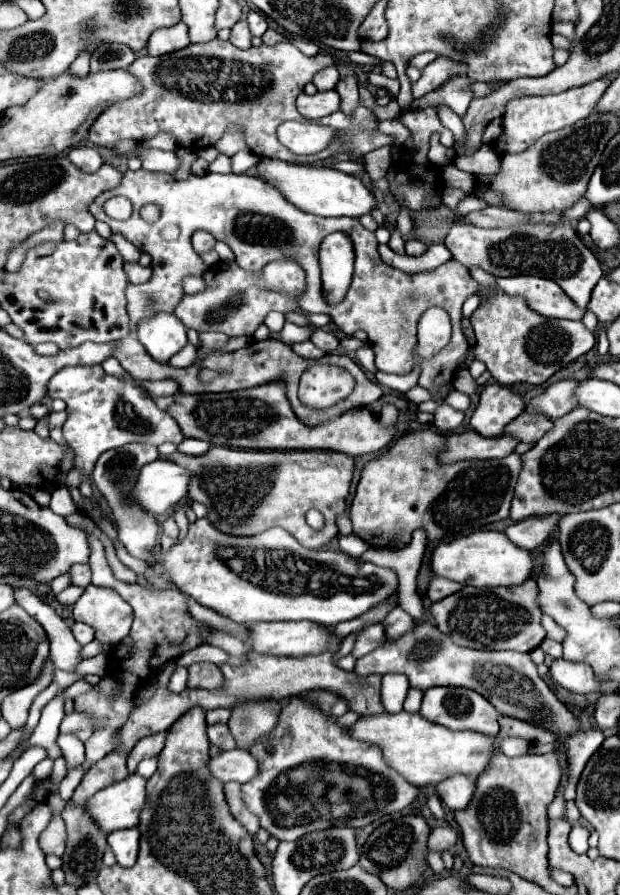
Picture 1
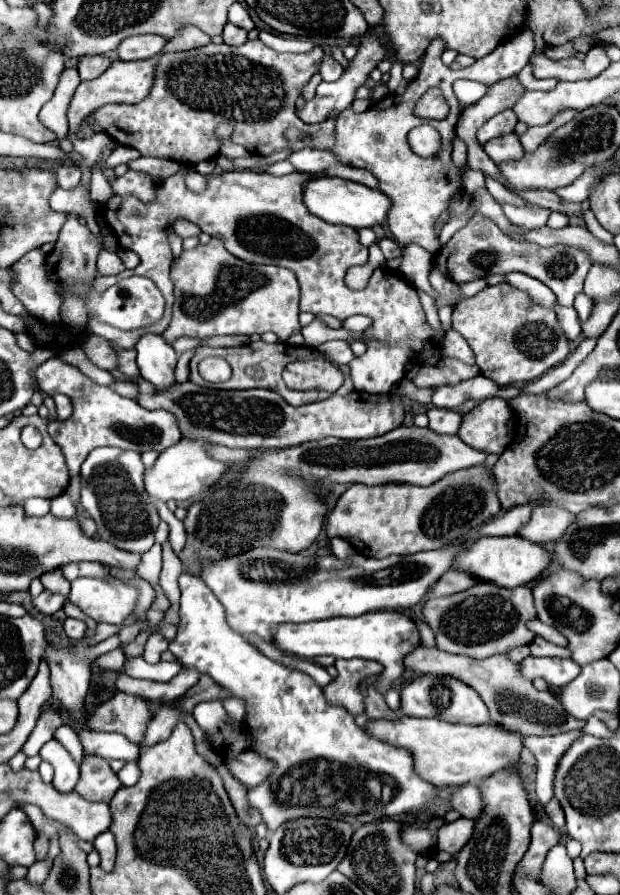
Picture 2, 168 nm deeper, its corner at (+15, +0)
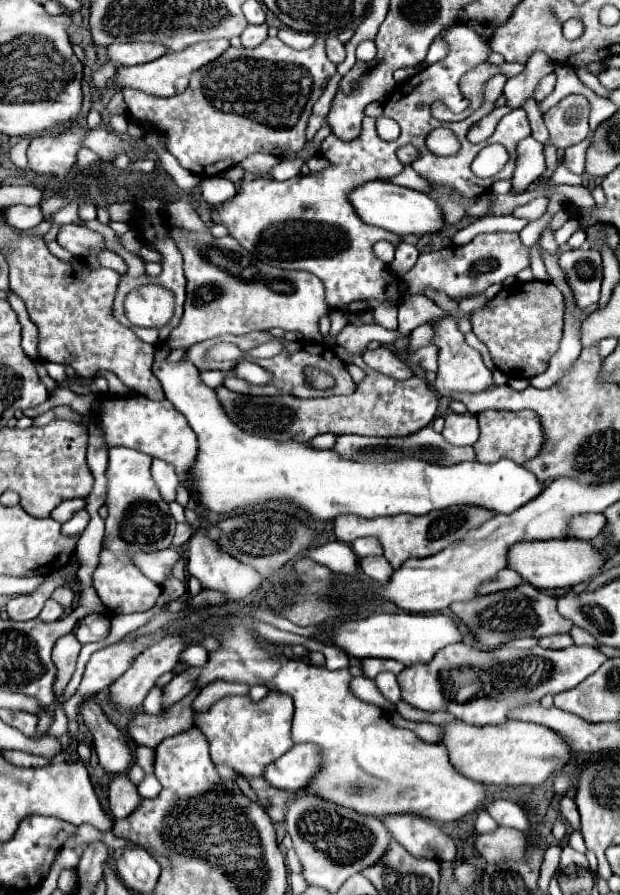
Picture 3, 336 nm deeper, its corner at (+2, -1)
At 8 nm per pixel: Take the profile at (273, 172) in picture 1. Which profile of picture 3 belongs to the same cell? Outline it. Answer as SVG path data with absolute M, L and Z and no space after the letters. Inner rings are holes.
M369 181L349 193L349 203L353 205L355 213L363 223L387 229L397 235L425 235L425 233L437 233L443 229L443 219L441 219L441 209L435 201L431 201L425 193L405 189L393 183L385 181Z

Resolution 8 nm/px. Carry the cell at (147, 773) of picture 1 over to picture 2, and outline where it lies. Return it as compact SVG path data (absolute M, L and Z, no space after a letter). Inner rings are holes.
M128 762L120 772L118 772L118 778L122 782L122 786L134 786L140 778L140 768L138 768L138 762Z

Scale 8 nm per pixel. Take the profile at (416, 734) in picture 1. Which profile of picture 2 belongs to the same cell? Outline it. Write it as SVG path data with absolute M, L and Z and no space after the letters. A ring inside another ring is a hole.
M410 718L402 720L378 720L368 724L368 732L376 738L384 738L392 742L392 746L400 746L412 750L416 758L416 772L432 782L434 786L462 786L468 782L478 782L480 778L488 778L496 770L504 770L520 762L520 752L524 748L522 734L512 732L500 724L482 724L482 726L466 726L466 724L450 724L438 718Z

